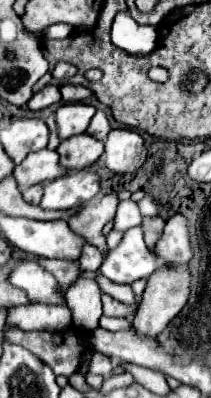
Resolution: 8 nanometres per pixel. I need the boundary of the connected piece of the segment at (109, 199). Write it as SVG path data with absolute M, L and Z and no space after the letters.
M106 194L100 200L92 200L84 204L74 216L70 216L68 224L76 234L84 236L106 256L108 248L106 248L106 238L102 236L102 228L106 226L108 220L114 218L116 208L118 208L118 196Z

